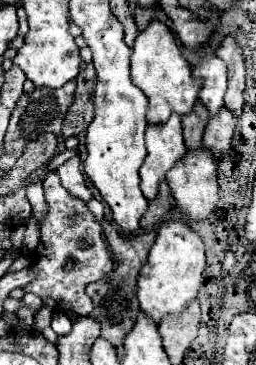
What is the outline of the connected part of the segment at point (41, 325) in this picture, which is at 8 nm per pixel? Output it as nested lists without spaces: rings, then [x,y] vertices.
[[[42,306],[42,310],[36,314],[36,322],[34,322],[34,330],[44,330],[50,326],[50,318],[52,318],[52,310],[48,306]]]

